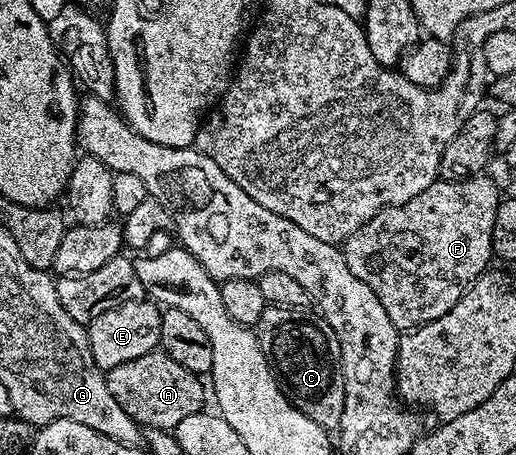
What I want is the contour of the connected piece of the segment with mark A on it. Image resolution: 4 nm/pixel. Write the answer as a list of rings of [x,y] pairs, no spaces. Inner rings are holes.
[[[155,351],[148,355],[140,355],[140,359],[132,359],[128,363],[120,363],[116,367],[105,370],[108,391],[112,391],[112,399],[138,425],[146,429],[165,429],[173,431],[180,419],[188,419],[188,415],[203,412],[202,405],[208,401],[208,389],[202,386],[203,378],[197,373],[180,367],[167,353]]]

